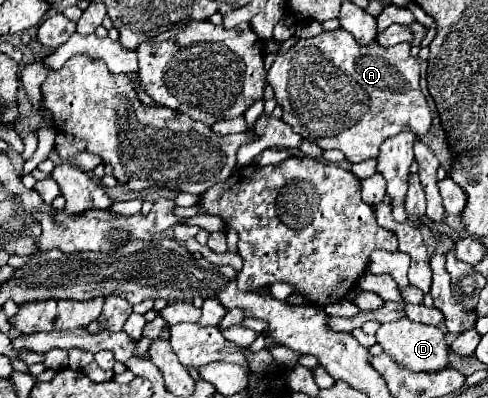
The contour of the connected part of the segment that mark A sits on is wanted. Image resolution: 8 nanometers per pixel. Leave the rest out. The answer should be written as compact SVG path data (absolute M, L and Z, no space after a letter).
M322 31L316 37L298 39L294 47L278 53L268 75L268 85L274 89L278 105L284 109L282 119L304 139L316 143L322 149L338 149L350 163L376 159L380 155L380 143L404 131L408 127L418 139L422 139L432 125L432 115L424 93L420 91L418 61L410 55L410 43L398 43L394 47L380 47L378 41L360 45L344 31Z

